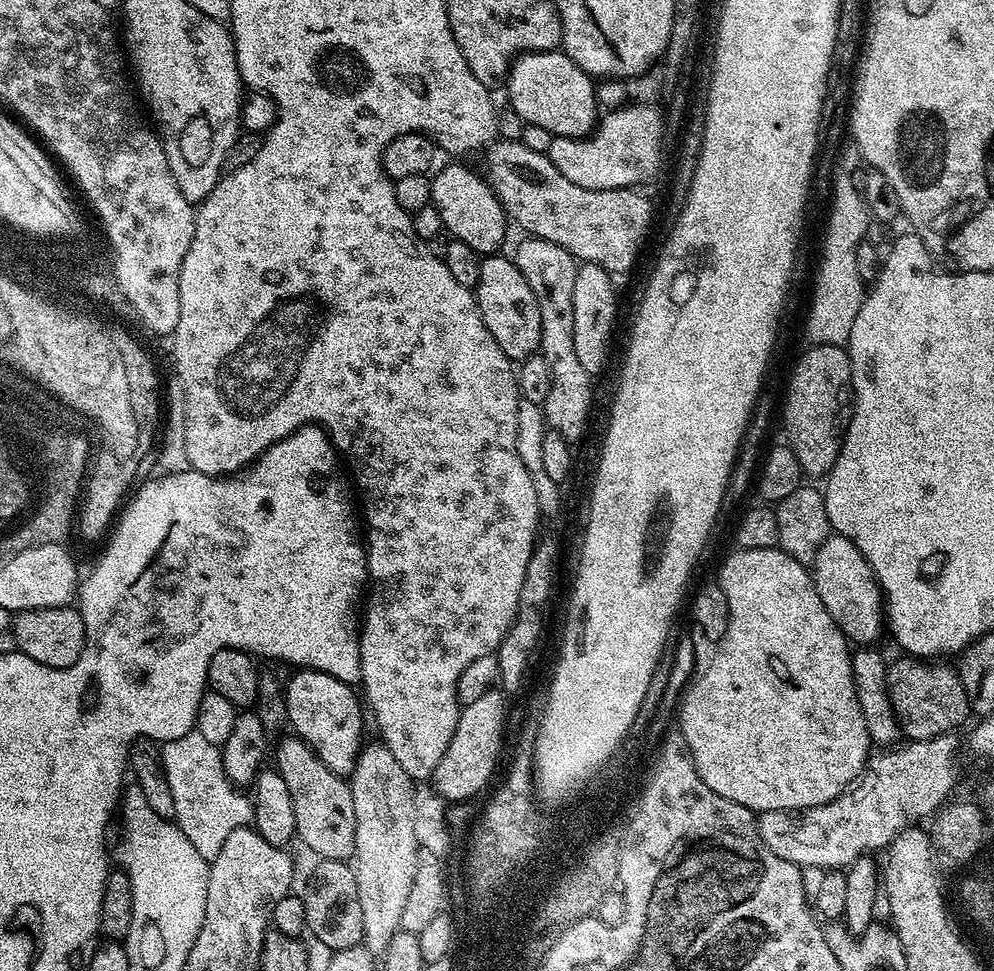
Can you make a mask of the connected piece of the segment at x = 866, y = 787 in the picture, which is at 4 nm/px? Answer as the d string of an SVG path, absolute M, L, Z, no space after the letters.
M949 734L929 740L904 742L895 750L877 751L880 753L877 756L876 753L869 755L868 763L858 779L838 798L822 806L805 808L799 814L778 810L759 813L756 816L756 829L761 842L778 858L804 870L844 870L859 856L875 853L875 848L887 849L892 839L915 821L912 820L915 816L931 817L949 799L947 796L956 784L956 738Z

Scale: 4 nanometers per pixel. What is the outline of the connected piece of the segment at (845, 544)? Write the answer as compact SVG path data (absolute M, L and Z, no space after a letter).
M829 535L827 542L812 559L810 575L818 598L822 598L822 606L826 606L826 614L834 618L845 637L856 646L875 645L880 631L885 631L886 613L876 575L870 570L866 558L862 558L854 542L850 542L845 536Z

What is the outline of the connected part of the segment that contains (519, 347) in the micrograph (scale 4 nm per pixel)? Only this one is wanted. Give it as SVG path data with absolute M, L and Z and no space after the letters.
M488 254L481 259L478 282L474 289L476 302L480 308L482 320L487 330L494 336L495 342L513 362L522 362L527 356L535 356L540 351L542 338L542 318L538 314L538 302L522 274L518 270L515 259L504 257L504 254Z

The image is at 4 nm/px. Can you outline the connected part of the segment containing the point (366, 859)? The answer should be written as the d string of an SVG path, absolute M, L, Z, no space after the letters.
M382 742L365 743L356 758L356 764L350 773L350 785L354 800L354 817L357 822L354 830L354 859L351 861L352 873L358 882L358 898L362 902L362 918L364 922L363 945L373 954L382 954L386 946L390 946L390 938L401 931L402 910L406 910L406 898L410 898L410 890L418 878L421 867L422 849L415 838L415 792L417 785L398 766L394 754Z

